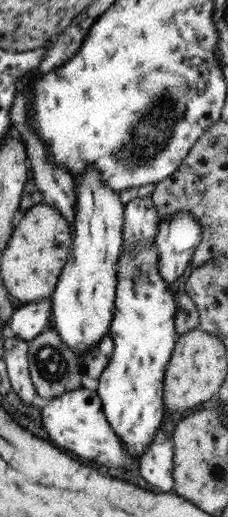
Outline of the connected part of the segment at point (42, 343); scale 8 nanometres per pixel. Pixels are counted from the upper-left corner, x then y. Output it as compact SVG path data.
M48 329L46 332L41 332L28 342L28 372L30 380L34 385L37 399L41 402L50 401L50 399L62 395L74 389L78 389L81 385L81 366L78 358L72 354L72 350L60 340L58 332L54 329Z

